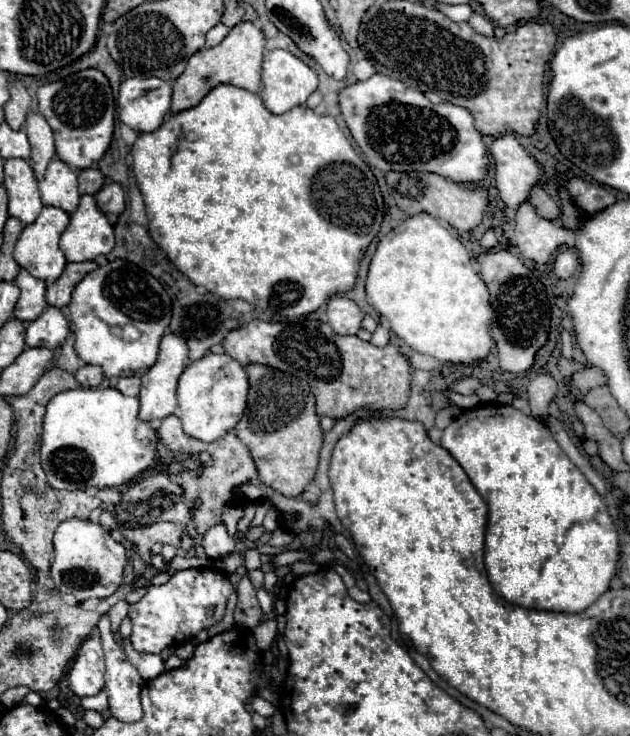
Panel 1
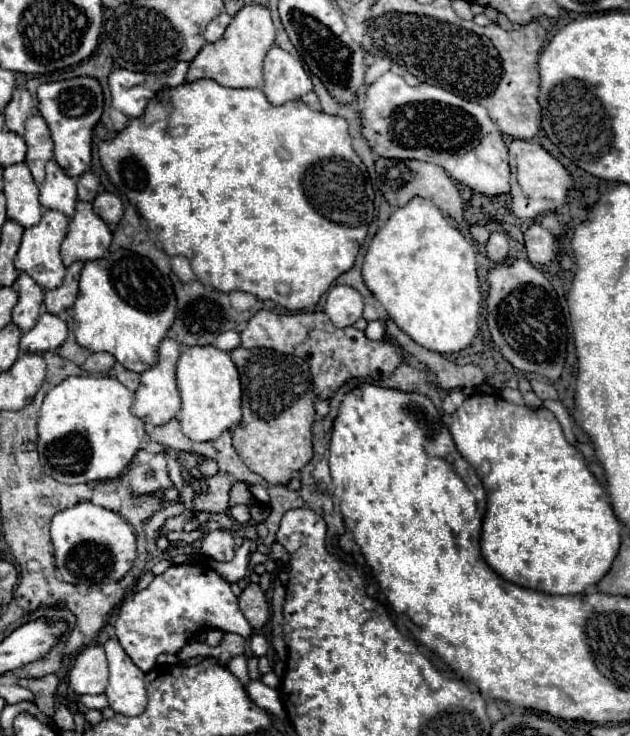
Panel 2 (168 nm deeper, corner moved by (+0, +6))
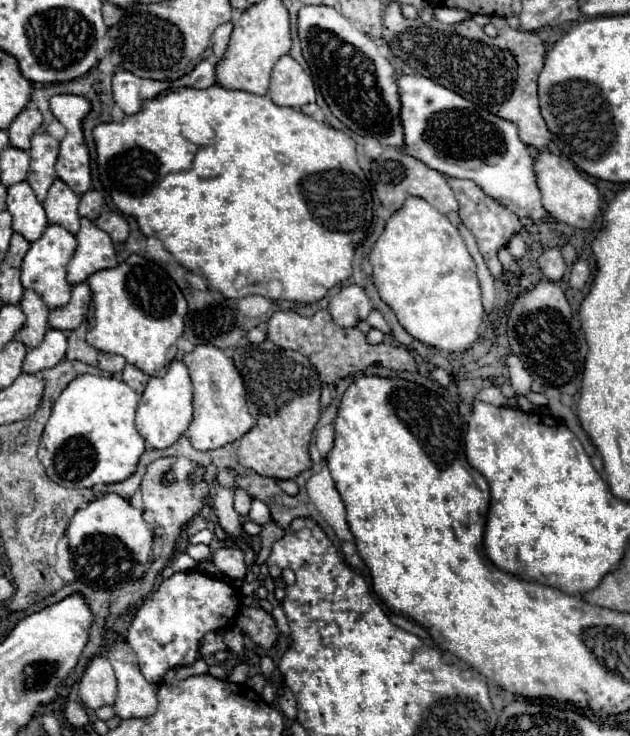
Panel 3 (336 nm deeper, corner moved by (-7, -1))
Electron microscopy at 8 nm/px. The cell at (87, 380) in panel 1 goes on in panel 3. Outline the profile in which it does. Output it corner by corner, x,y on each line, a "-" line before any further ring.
102,354
98,366
100,366
100,370
106,370
110,374
118,374
126,366
126,360
122,356
118,356
118,354

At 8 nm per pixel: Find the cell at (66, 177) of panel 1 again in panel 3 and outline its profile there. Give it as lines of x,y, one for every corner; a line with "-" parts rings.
56,180
48,190
48,198
44,200
48,222
58,224
72,234
78,234
80,230
80,218
76,212
78,202
80,202
78,194
74,194
62,180

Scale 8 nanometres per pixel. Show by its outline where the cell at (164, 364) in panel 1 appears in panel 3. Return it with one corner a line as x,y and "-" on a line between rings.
174,360
162,378
150,378
136,410
136,428
150,448
172,446
192,422
192,382
184,362

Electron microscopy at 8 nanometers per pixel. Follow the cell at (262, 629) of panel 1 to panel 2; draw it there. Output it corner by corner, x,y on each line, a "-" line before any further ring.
255,633
255,635
251,637
251,649
253,649
253,655
261,657
261,655
267,653
269,643
267,643
267,639
265,639
261,633

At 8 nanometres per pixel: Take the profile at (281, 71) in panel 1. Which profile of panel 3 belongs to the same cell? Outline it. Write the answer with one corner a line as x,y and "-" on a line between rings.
282,56
272,72
268,96
280,106
300,108
316,100
314,82
292,56

